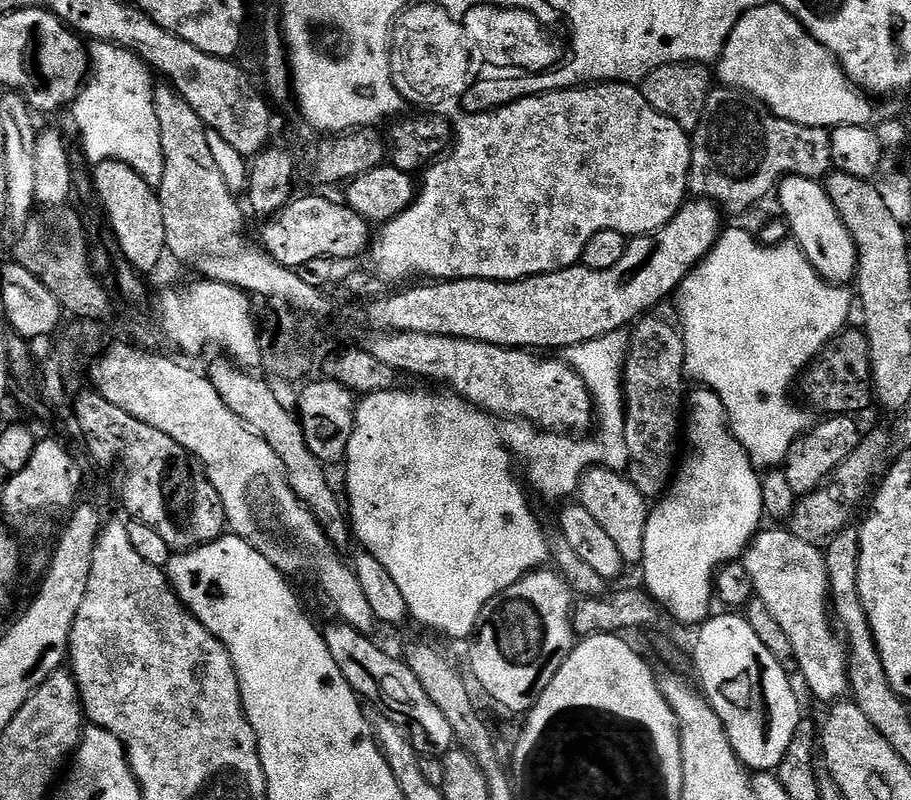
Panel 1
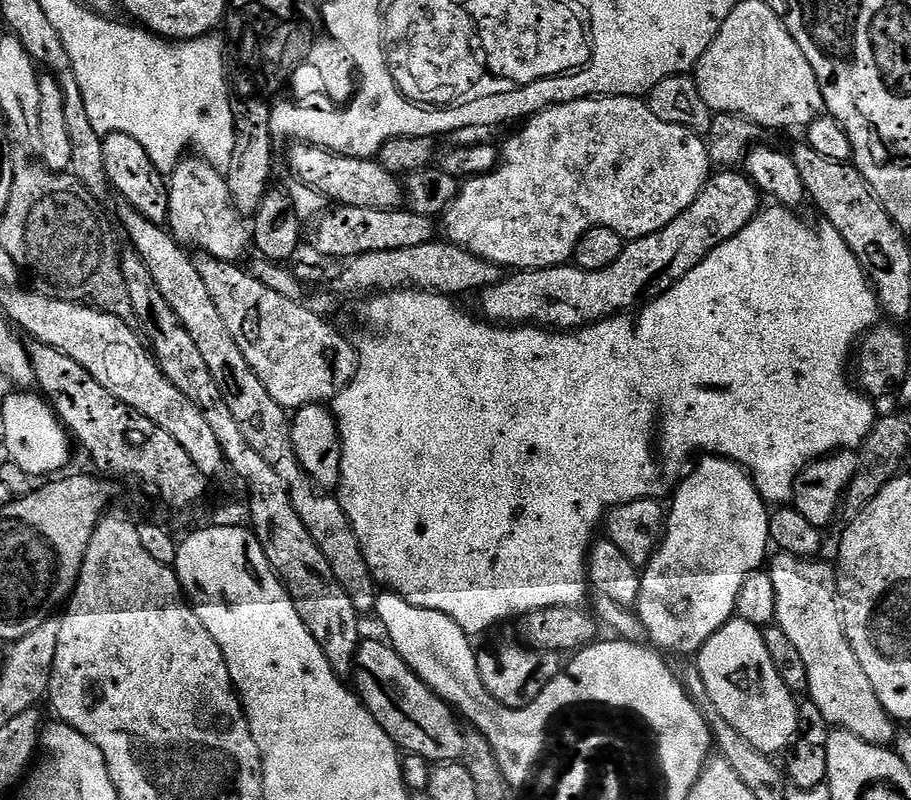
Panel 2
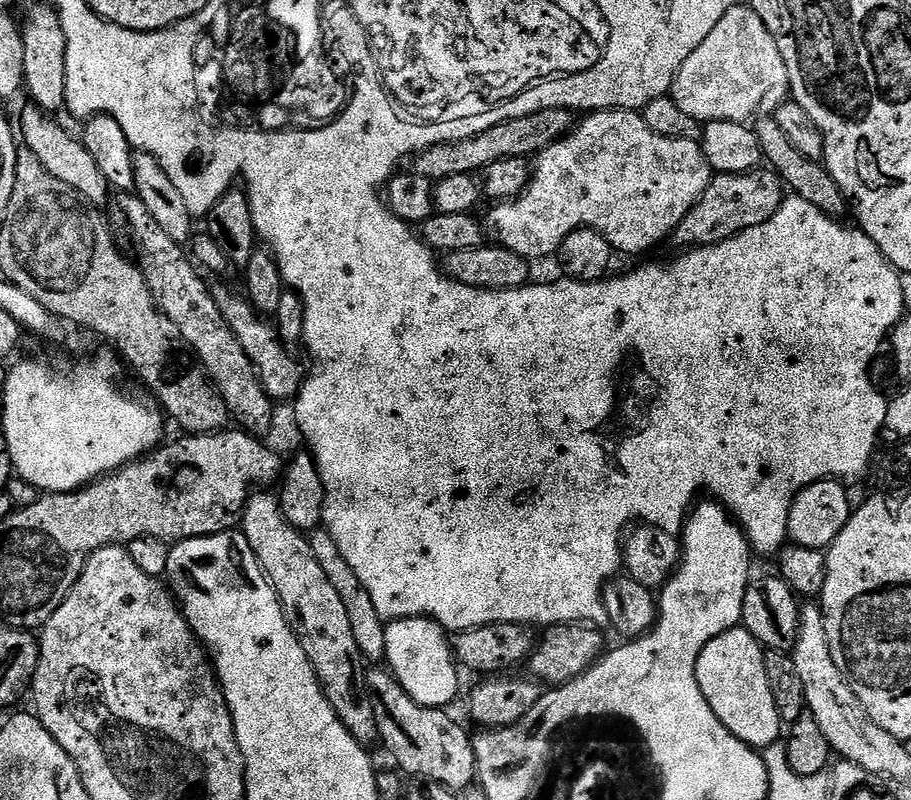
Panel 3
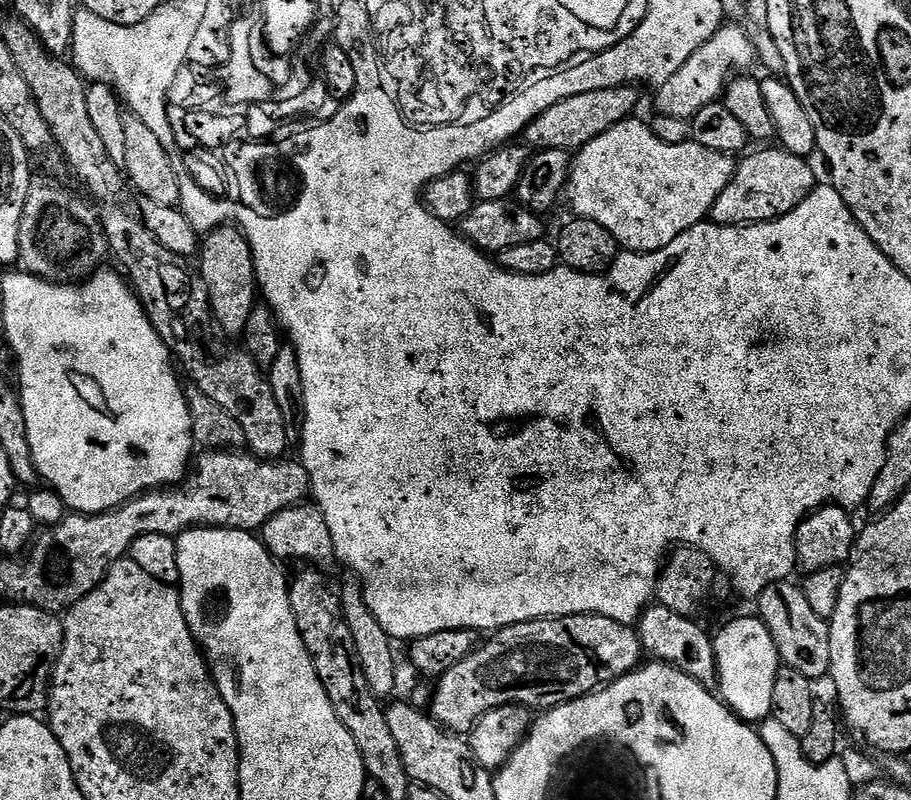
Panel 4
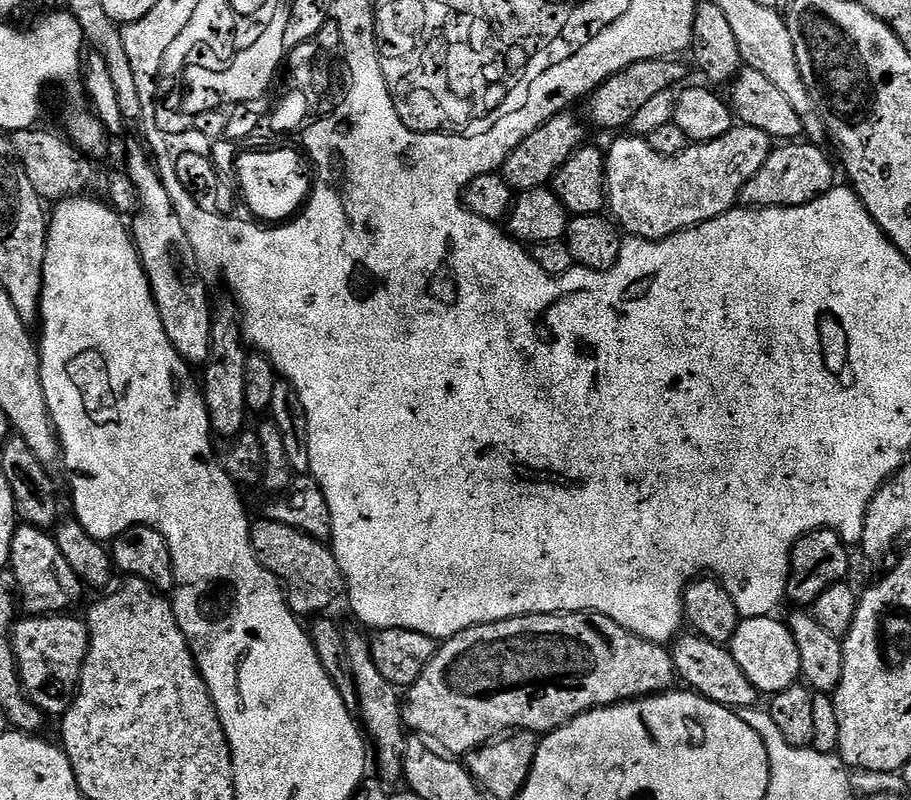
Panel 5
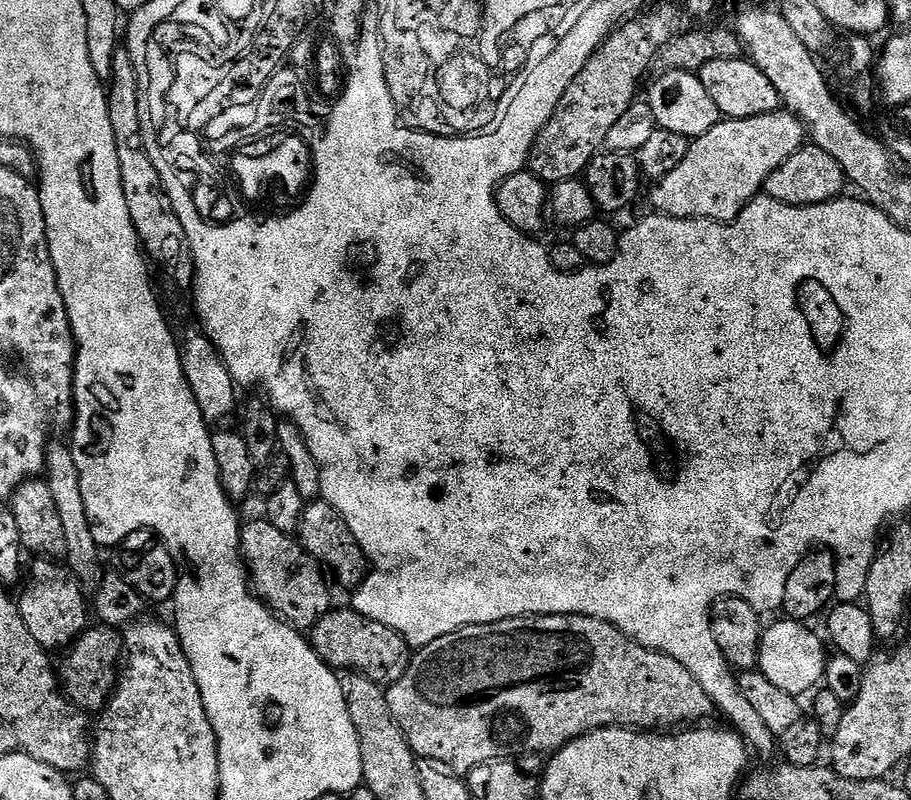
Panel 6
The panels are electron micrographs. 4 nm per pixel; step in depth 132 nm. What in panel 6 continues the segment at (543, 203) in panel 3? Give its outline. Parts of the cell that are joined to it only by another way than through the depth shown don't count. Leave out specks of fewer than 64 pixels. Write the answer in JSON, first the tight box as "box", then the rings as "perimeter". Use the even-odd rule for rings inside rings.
{"box":[651,110,805,220],"perimeter":[[[787,110],[758,114],[754,118],[721,119],[714,130],[689,143],[686,158],[670,174],[651,185],[652,204],[656,207],[653,209],[659,215],[679,220],[736,220],[744,205],[761,195],[766,178],[800,149],[805,140],[803,122]]]}

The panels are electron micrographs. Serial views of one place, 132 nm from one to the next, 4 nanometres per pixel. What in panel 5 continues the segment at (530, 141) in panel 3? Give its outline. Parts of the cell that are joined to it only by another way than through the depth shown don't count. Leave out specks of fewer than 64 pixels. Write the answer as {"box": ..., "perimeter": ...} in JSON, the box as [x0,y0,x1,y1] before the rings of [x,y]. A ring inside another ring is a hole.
{"box":[587,58,688,129],"perimeter":[[[665,58],[663,60],[639,60],[626,70],[606,78],[587,97],[588,116],[600,128],[624,128],[627,129],[632,123],[634,114],[650,102],[650,98],[656,98],[658,94],[675,89],[675,84],[683,85],[688,76],[688,68],[680,58]]]}

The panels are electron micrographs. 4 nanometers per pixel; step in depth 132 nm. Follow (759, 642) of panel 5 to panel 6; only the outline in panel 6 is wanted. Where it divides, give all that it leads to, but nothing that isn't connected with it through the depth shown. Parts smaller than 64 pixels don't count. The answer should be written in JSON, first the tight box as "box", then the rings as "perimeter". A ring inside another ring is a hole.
{"box":[758,618,830,698],"perimeter":[[[787,618],[781,619],[781,624],[772,624],[763,629],[760,637],[760,663],[758,670],[778,690],[786,694],[800,698],[803,692],[811,693],[813,689],[823,681],[824,668],[830,659],[829,653],[824,653],[825,641],[810,634],[802,622],[797,622]],[[813,687],[813,688],[812,688]],[[812,688],[812,689],[811,689]]]}

